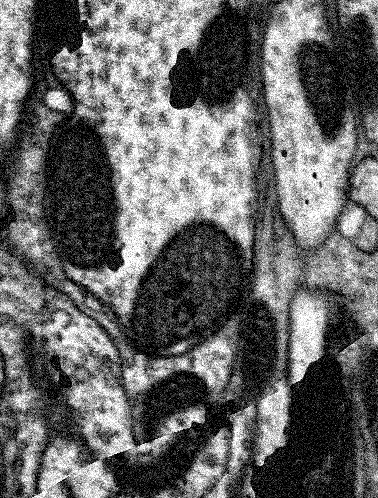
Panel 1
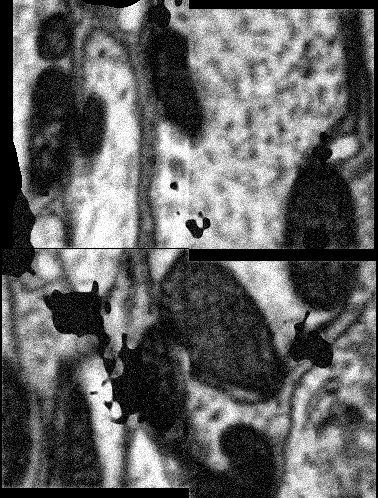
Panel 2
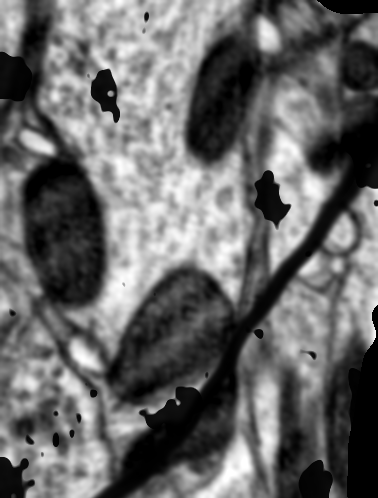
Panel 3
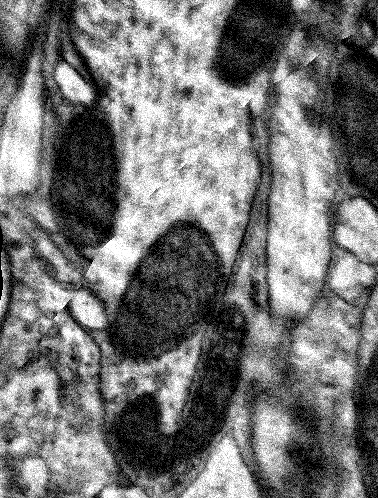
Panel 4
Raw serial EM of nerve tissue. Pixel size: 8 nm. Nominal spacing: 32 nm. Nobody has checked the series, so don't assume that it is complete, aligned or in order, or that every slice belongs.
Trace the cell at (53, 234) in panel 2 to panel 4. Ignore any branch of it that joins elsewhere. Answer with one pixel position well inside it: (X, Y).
(358, 229)

